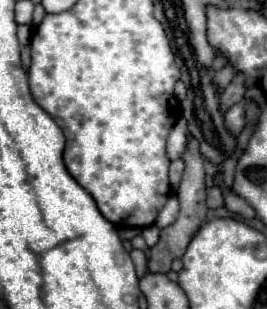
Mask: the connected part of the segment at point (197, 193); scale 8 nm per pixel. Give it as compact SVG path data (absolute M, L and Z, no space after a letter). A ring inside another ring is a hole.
M195 139L189 143L187 151L183 153L183 161L185 161L185 173L183 173L181 185L177 189L177 199L179 199L181 211L179 211L179 217L177 217L177 221L173 225L161 229L161 239L151 249L149 271L153 271L153 273L169 273L171 271L171 263L175 259L183 257L193 233L205 223L205 215L207 215L207 205L205 205L205 169L203 169L203 159L201 159L199 145L197 145Z

